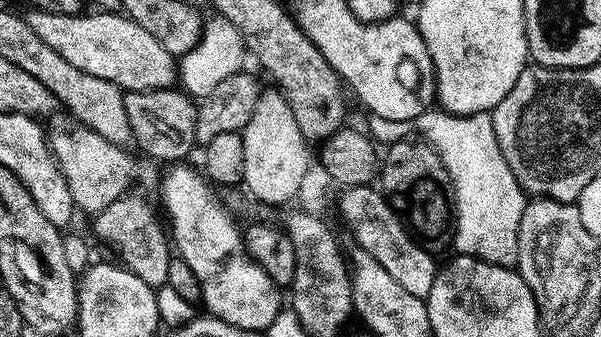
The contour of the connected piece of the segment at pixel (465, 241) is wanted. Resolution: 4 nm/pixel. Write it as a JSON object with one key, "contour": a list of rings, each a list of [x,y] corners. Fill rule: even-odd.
{"contour":[[[429,109],[413,122],[383,119],[372,115],[367,130],[380,145],[391,145],[409,138],[412,128],[440,155],[449,173],[454,195],[455,225],[452,247],[457,254],[478,257],[513,268],[518,262],[520,219],[528,199],[525,190],[508,167],[495,137],[493,118],[487,113],[456,116],[443,109]]]}

